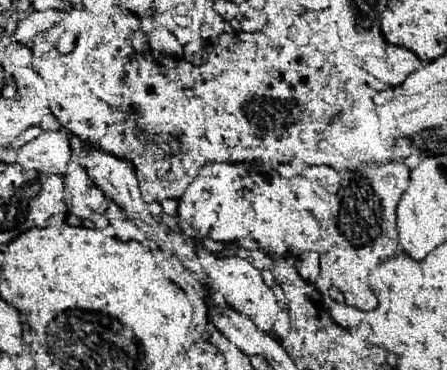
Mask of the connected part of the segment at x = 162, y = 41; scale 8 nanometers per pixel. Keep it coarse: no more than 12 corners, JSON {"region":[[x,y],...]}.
{"region":[[155,28],[149,44],[159,52],[181,54],[183,46],[165,28]]}

